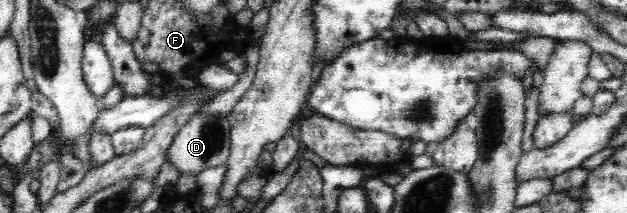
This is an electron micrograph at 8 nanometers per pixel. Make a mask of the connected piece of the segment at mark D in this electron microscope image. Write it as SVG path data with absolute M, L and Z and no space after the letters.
M194 114L174 135L166 153L166 161L177 169L179 177L182 174L189 174L196 178L204 169L220 167L225 163L228 151L230 151L229 141L228 117Z

